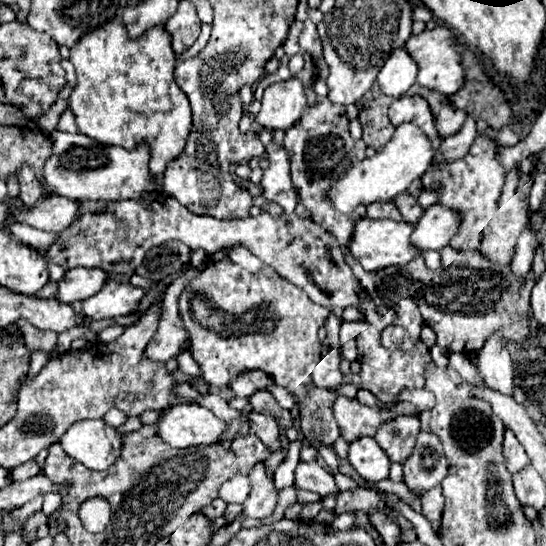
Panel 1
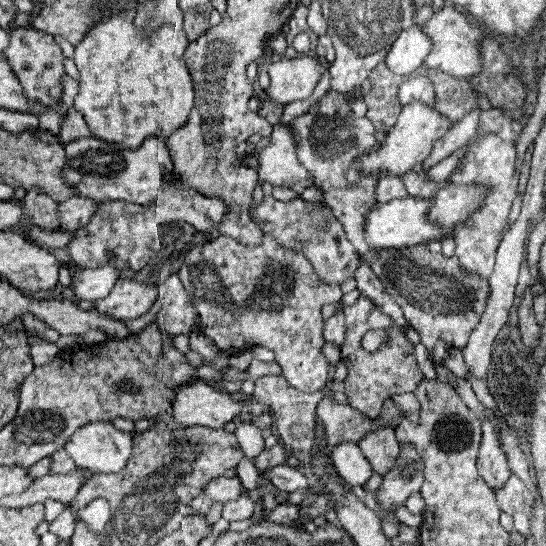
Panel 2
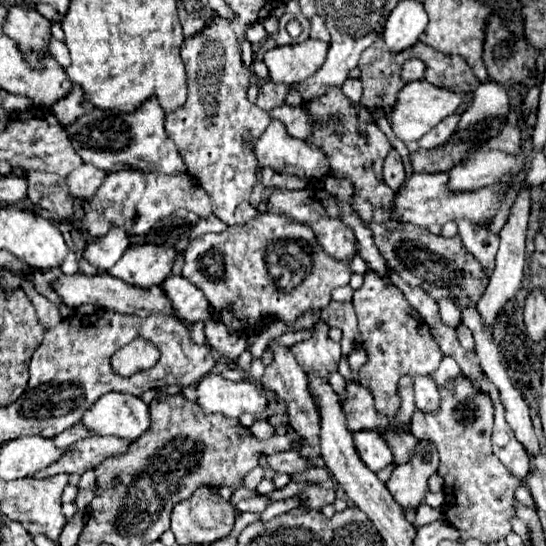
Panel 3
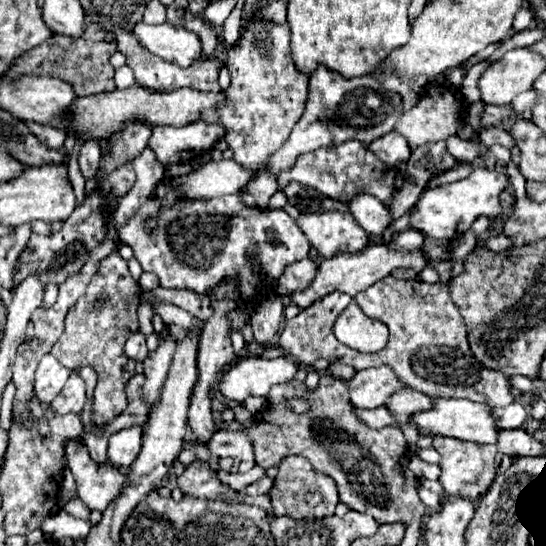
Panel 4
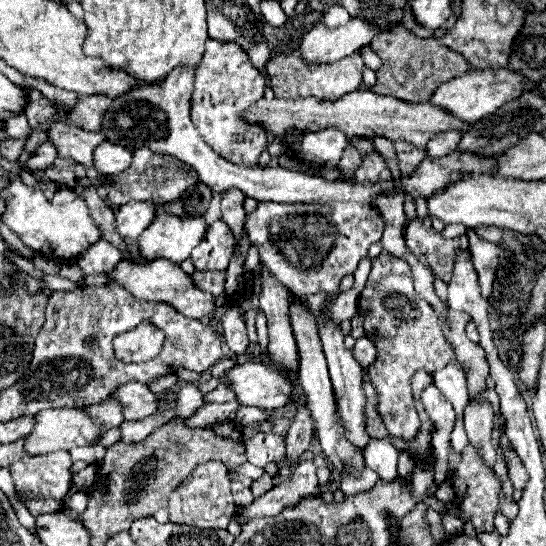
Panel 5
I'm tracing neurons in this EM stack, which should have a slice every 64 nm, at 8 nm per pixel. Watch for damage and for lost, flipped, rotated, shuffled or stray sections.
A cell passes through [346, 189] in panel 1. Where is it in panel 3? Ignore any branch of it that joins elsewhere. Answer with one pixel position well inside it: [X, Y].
[421, 106]

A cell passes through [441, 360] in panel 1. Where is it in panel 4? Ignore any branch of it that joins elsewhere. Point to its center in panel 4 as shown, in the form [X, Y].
[50, 377]

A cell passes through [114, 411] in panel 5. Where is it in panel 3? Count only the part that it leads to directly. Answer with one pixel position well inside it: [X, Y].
[78, 433]

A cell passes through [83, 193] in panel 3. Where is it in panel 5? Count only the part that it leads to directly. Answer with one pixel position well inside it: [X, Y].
[111, 159]

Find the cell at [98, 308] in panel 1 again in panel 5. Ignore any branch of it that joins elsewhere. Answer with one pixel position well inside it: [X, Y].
[170, 237]

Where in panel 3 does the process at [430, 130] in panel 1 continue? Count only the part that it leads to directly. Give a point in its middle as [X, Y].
[412, 70]

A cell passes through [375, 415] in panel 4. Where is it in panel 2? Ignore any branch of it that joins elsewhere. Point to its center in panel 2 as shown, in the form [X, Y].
[65, 488]

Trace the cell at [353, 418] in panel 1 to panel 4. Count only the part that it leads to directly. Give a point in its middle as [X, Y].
[135, 415]

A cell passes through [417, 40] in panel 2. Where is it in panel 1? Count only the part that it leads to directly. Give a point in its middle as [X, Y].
[398, 75]

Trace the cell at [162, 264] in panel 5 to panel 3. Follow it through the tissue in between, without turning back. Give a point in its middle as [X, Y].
[115, 296]

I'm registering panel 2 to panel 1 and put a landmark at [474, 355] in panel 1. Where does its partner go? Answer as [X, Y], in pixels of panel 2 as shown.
[455, 359]

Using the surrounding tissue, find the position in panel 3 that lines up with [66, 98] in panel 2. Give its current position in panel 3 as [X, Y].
[60, 71]

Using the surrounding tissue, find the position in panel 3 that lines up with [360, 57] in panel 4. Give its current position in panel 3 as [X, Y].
[116, 85]

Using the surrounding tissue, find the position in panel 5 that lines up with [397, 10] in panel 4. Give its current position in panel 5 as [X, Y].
[94, 21]

